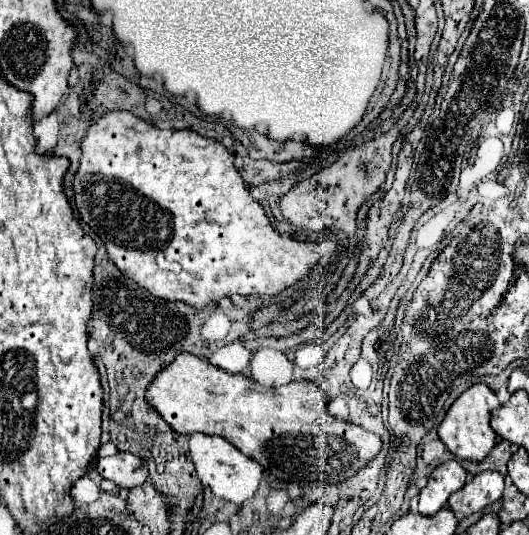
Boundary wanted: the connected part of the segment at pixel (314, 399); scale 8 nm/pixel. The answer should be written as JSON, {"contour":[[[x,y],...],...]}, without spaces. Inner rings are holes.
{"contour":[[[179,353],[153,377],[145,391],[145,401],[175,433],[199,431],[223,437],[247,457],[259,461],[267,475],[285,483],[343,481],[363,469],[377,455],[377,445],[381,445],[375,433],[331,417],[327,413],[329,399],[311,381],[261,387],[191,353]]]}

